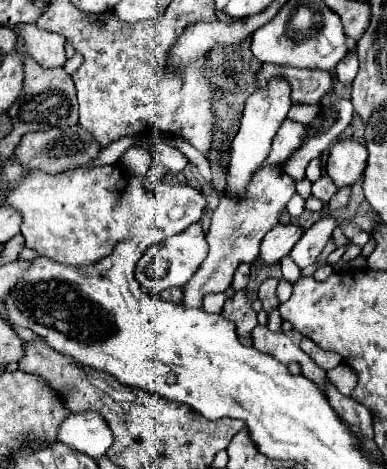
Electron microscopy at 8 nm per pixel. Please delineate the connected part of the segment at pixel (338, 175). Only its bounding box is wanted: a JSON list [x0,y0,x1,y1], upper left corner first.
[327,139,367,187]

